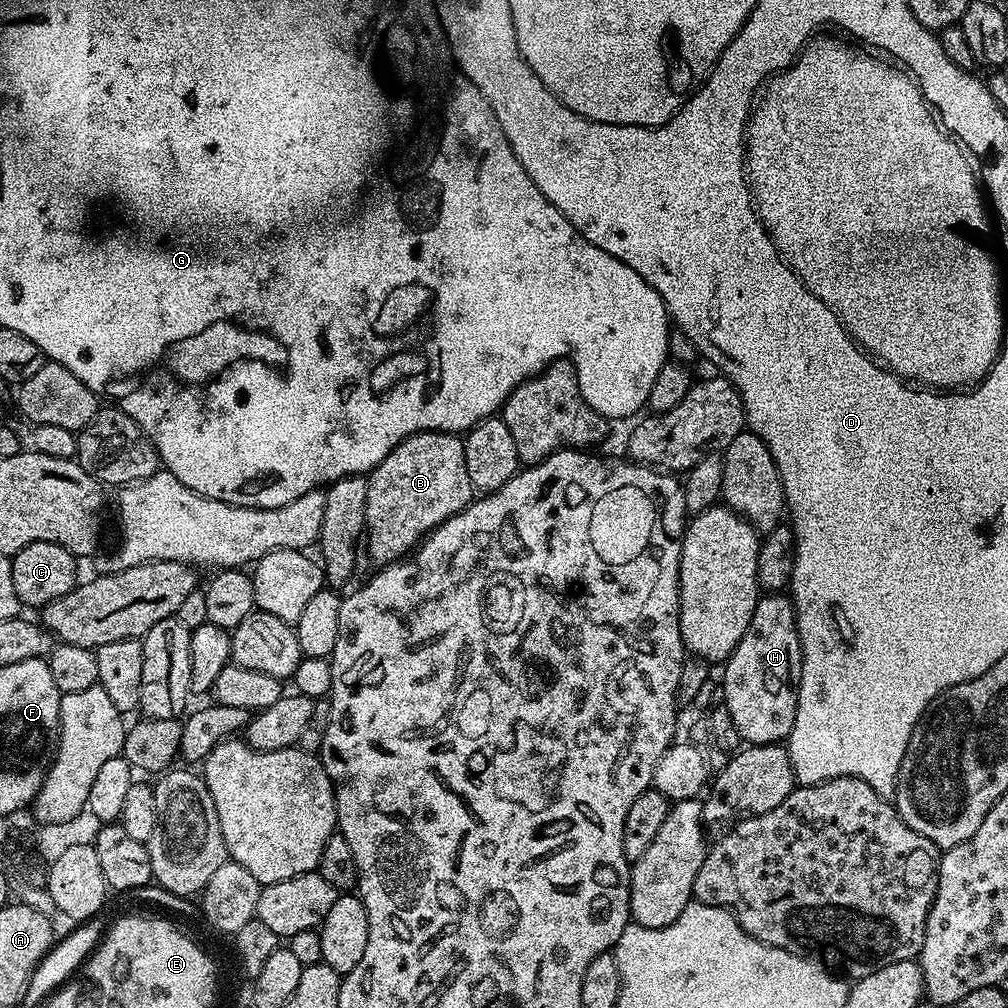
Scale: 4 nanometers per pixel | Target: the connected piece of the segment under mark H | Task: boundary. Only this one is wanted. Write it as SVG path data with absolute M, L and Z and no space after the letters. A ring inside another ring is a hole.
M761 595L750 626L746 626L746 634L742 634L738 646L723 665L722 704L730 710L741 741L749 745L780 744L787 741L792 732L796 690L800 683L800 632L796 628L796 611L791 595Z

